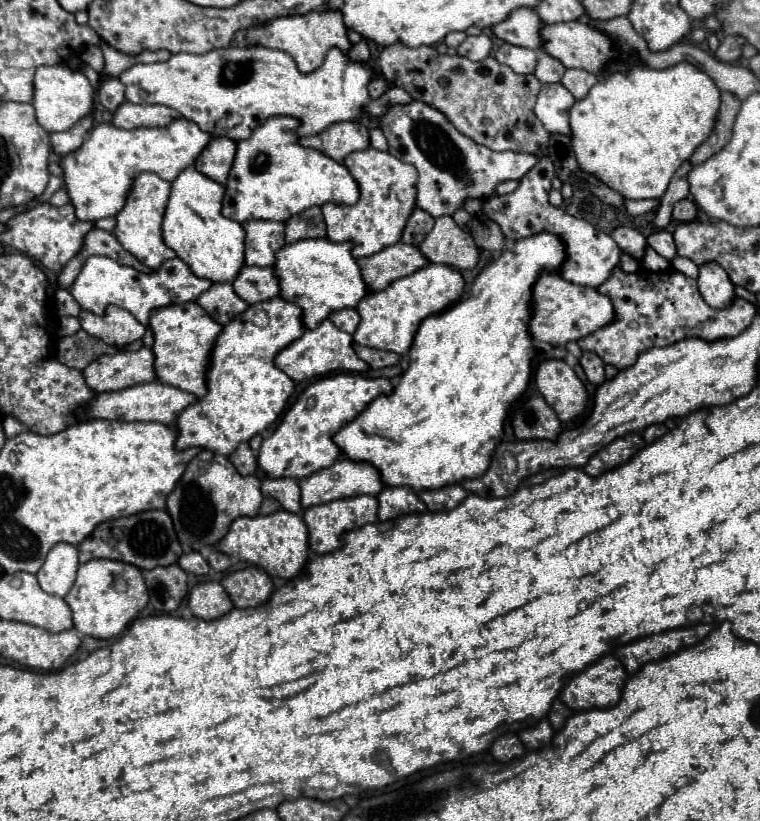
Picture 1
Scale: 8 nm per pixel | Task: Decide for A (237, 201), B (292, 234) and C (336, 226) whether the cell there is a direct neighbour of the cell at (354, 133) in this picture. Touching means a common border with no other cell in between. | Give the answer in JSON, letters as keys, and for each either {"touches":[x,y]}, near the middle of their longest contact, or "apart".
{"A":{"touches":[319,151]},"B":"apart","C":{"touches":[355,151]}}

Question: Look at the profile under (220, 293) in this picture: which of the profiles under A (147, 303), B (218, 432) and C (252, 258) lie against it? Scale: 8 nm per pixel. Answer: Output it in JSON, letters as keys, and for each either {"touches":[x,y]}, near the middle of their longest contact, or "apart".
{"A":{"touches":[203,291]},"B":{"touches":[237,315]},"C":"apart"}

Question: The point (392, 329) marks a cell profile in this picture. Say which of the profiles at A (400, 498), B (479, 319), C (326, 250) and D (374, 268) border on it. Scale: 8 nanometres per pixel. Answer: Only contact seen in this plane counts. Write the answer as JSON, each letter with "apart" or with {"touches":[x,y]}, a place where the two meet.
{"A":"apart","B":{"touches":[434,314]},"C":{"touches":[361,299]},"D":{"touches":[400,277]}}

